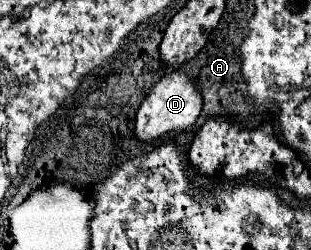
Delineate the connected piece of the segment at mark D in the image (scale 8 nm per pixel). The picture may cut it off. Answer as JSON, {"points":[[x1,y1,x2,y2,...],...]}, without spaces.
{"points":[[184,72,166,74,158,82,154,82,154,86,150,88,148,96,144,98,144,102,136,114,136,136,142,142,150,142,168,132,182,132,196,122,200,112,202,112,200,88]]}

